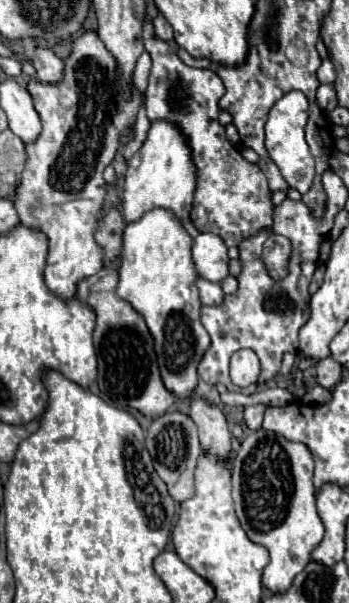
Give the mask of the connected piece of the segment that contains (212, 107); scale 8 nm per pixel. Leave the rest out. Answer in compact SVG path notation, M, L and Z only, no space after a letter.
M147 18L143 24L143 46L145 52L149 52L153 66L151 66L151 76L149 76L149 86L145 92L145 108L149 120L171 120L181 126L185 132L189 146L193 150L193 162L197 166L197 190L194 192L193 210L191 210L191 220L197 226L199 232L213 232L223 238L227 246L239 246L241 240L255 236L257 232L271 228L273 220L273 204L271 204L271 190L267 186L267 178L259 170L257 164L249 164L227 140L225 128L219 124L219 98L225 94L221 78L215 74L215 70L201 70L201 68L189 68L187 64L181 62L177 52L161 38L155 36L153 22Z

